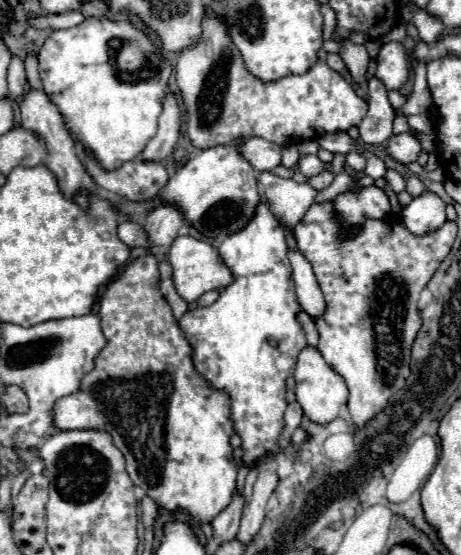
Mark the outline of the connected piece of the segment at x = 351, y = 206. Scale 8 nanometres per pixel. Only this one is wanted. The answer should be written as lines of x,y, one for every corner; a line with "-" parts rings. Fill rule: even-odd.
376,185
362,187
356,193
352,191
340,193
334,199
334,205
336,205
340,219
348,227
360,225
364,217
388,217
390,215
390,201
386,193

